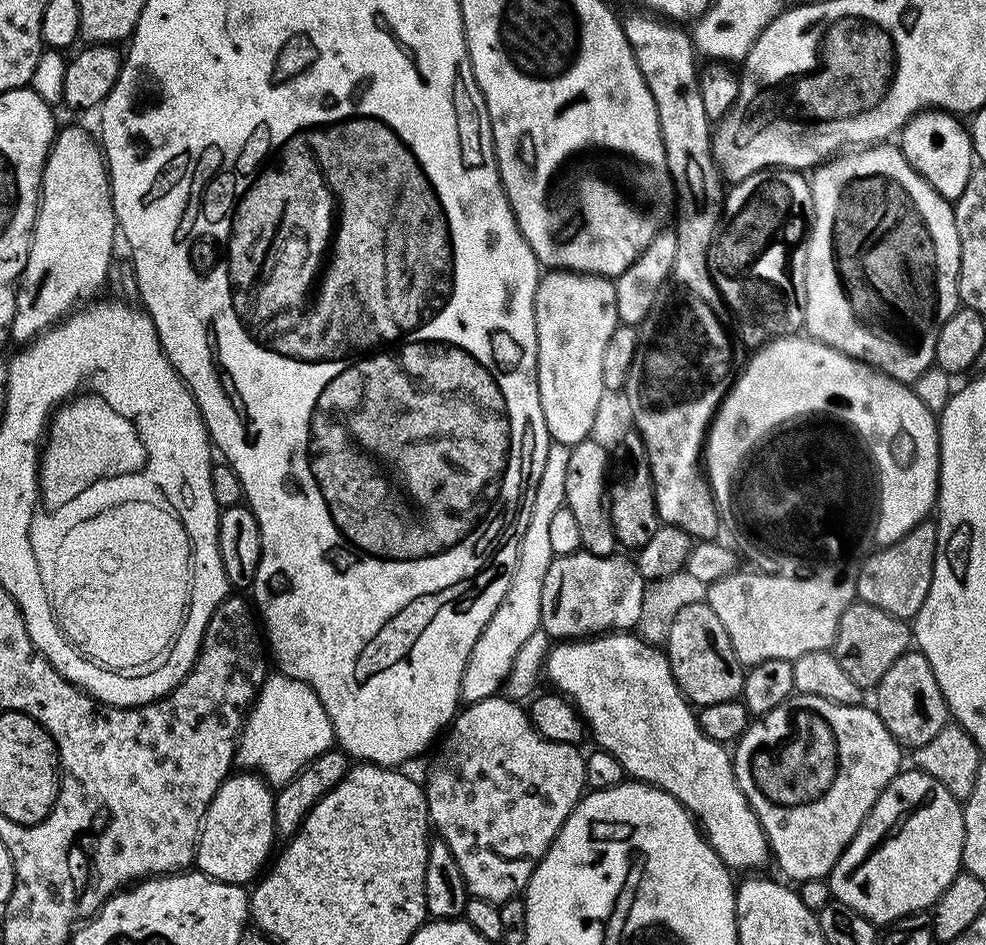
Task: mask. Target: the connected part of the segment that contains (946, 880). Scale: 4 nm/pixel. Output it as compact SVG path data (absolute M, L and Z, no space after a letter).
M902 770L890 781L886 786L886 790L882 790L878 802L874 802L874 806L864 819L864 825L858 830L858 834L854 834L854 838L848 843L846 850L840 855L838 862L832 868L830 875L827 877L827 882L832 888L833 900L850 906L850 910L858 910L858 914L862 914L867 920L871 920L873 924L883 926L889 924L891 920L908 916L911 912L922 912L931 909L932 905L936 903L936 899L942 894L942 890L946 890L946 886L950 886L950 882L954 882L954 878L962 870L963 863L964 809L961 801L955 800L950 794L950 790L946 790L946 786L942 786L942 782L934 782L934 778L930 778L930 774L915 770Z

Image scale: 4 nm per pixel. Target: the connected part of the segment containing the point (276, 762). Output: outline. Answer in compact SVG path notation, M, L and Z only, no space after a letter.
M272 674L265 680L264 687L257 691L252 707L248 709L242 735L236 745L235 763L241 769L263 776L269 785L279 786L290 782L290 778L294 778L294 774L298 774L302 766L306 766L311 760L318 758L318 754L333 747L335 738L330 718L314 689L306 682L291 680L283 674Z

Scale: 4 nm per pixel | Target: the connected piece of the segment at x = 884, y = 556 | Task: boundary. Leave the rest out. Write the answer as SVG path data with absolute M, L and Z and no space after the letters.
M927 519L898 538L898 542L876 548L860 564L860 573L856 578L856 600L861 604L878 606L878 610L886 610L886 614L899 620L911 622L915 620L918 610L922 610L922 602L926 602L926 594L934 578L935 561L936 525Z

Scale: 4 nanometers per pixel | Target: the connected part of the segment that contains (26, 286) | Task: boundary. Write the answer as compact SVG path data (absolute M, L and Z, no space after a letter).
M61 127L57 131L40 183L40 209L36 212L32 245L28 247L26 266L16 290L16 309L10 336L13 341L17 340L17 345L27 344L29 340L41 336L47 328L60 323L77 306L91 301L97 295L95 292L107 282L116 240L118 244L118 225L108 169L101 145L93 133L91 136L84 128Z

